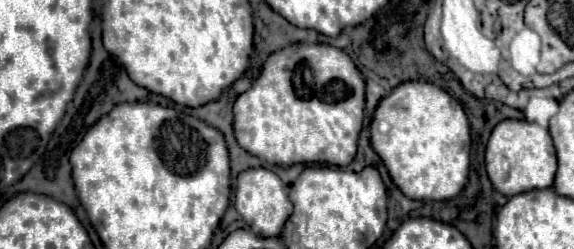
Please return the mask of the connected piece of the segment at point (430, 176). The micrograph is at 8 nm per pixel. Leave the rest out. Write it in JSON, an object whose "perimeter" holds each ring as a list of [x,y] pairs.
{"perimeter":[[[404,82],[400,86],[394,88],[394,92],[390,96],[384,96],[378,106],[376,106],[376,112],[374,112],[374,118],[372,118],[372,124],[370,124],[370,144],[374,148],[374,152],[382,158],[382,162],[386,164],[390,176],[392,176],[392,182],[402,190],[404,196],[412,198],[412,200],[450,200],[454,196],[458,196],[458,192],[464,188],[466,184],[466,178],[468,178],[468,168],[470,168],[470,126],[468,126],[468,118],[466,118],[466,112],[462,108],[460,102],[456,102],[446,90],[442,90],[440,86],[436,84],[428,84],[428,82]]]}

